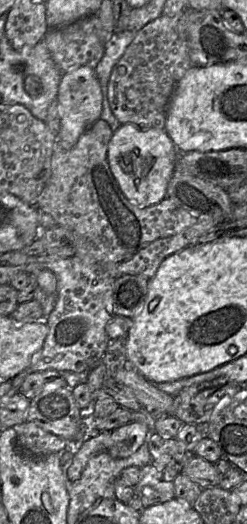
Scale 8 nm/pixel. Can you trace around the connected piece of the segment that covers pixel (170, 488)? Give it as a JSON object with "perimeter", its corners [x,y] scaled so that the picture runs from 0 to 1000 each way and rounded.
{"perimeter":[[[623,884],[567,893],[567,916],[543,933],[587,969],[709,948],[704,916],[672,916],[660,903]]]}

